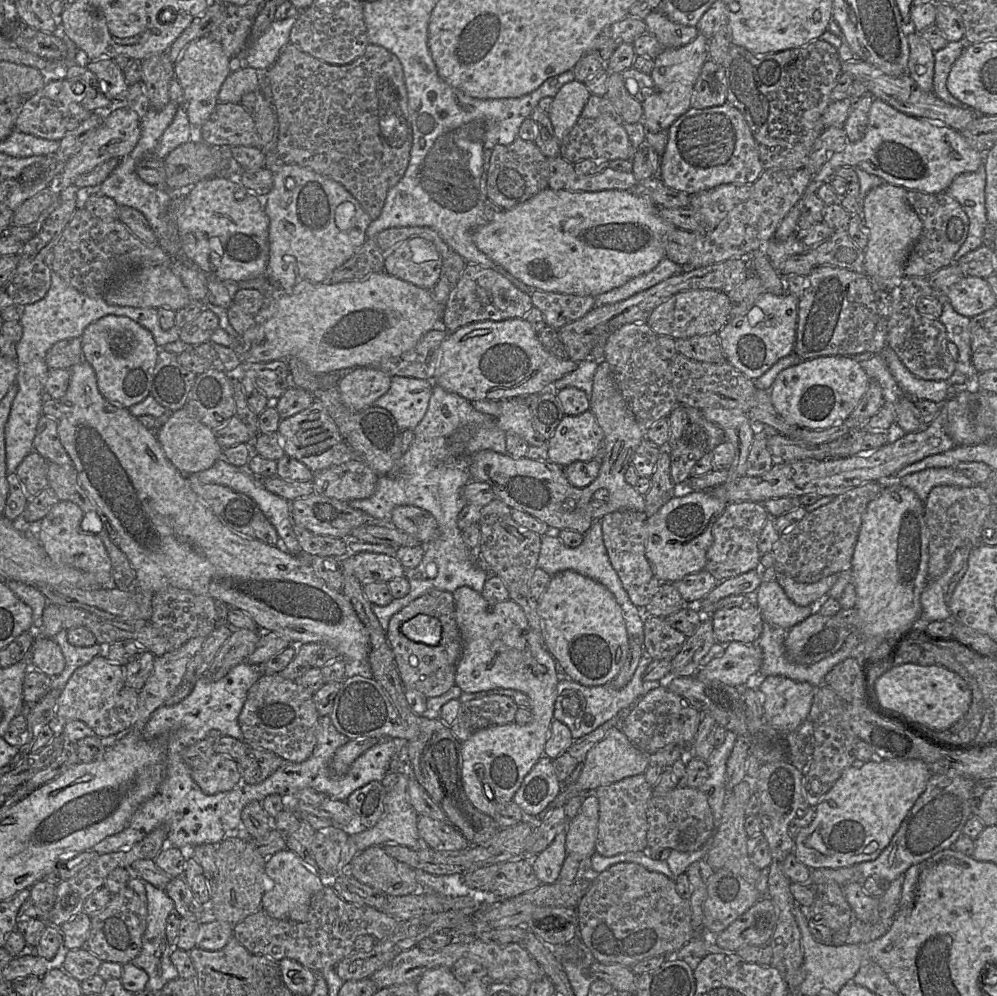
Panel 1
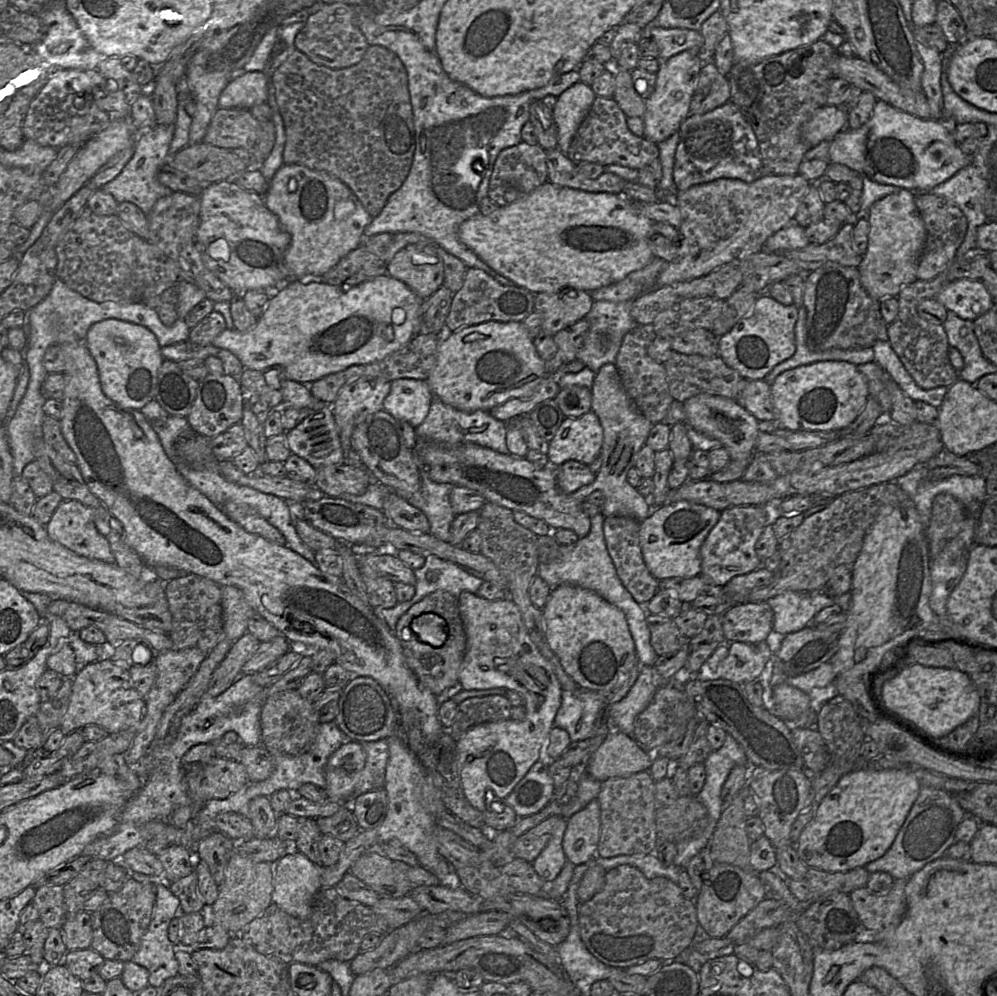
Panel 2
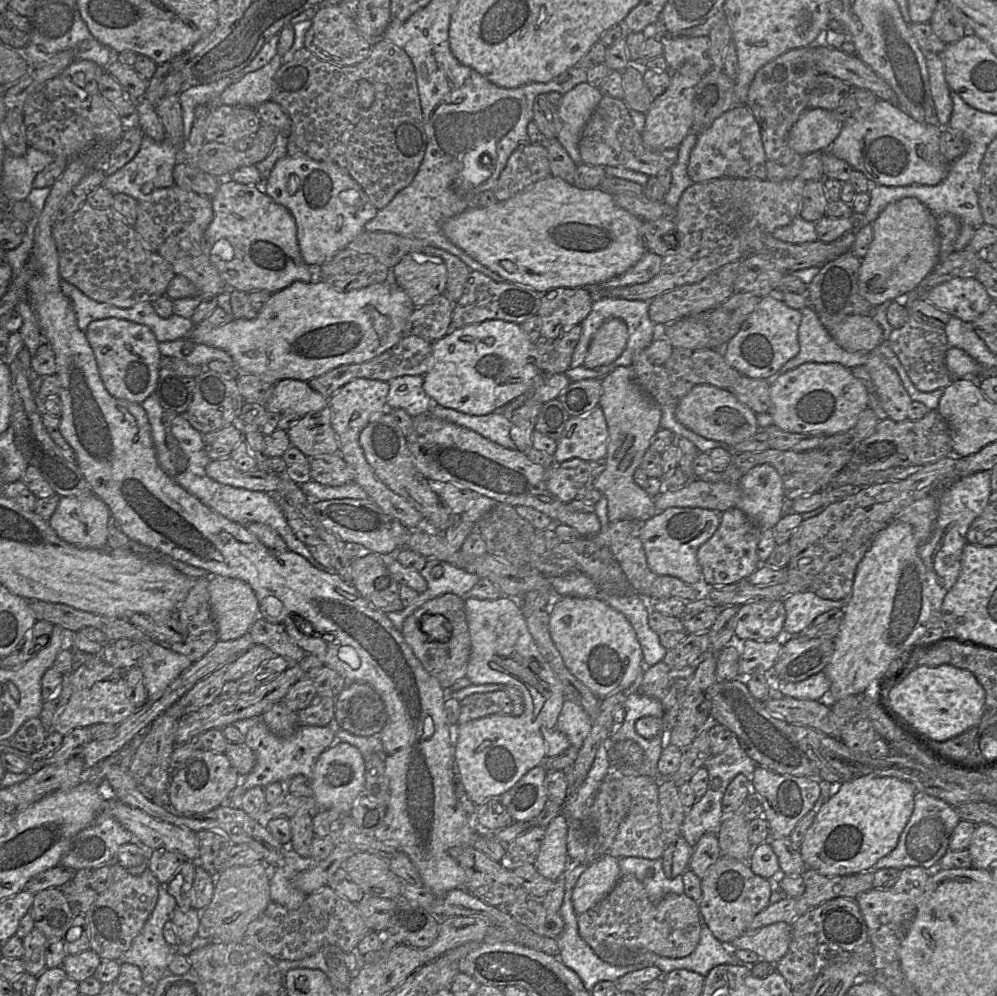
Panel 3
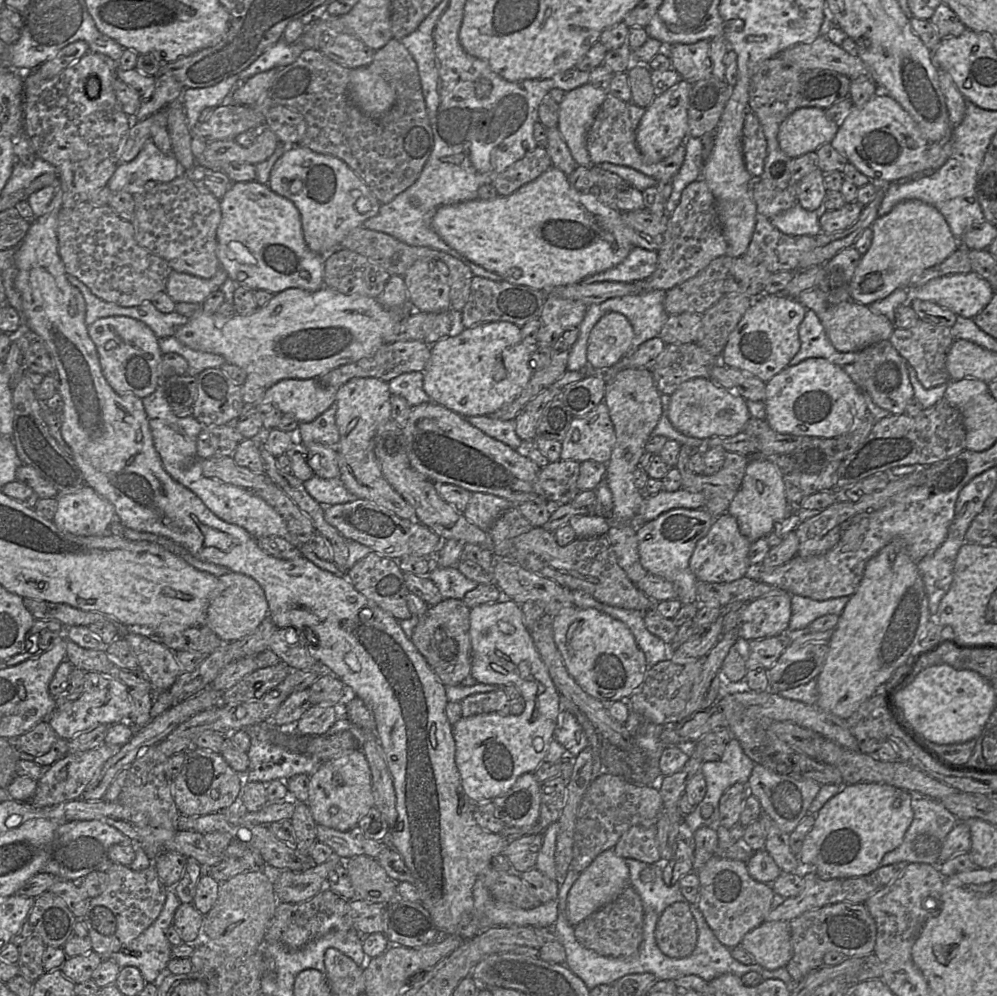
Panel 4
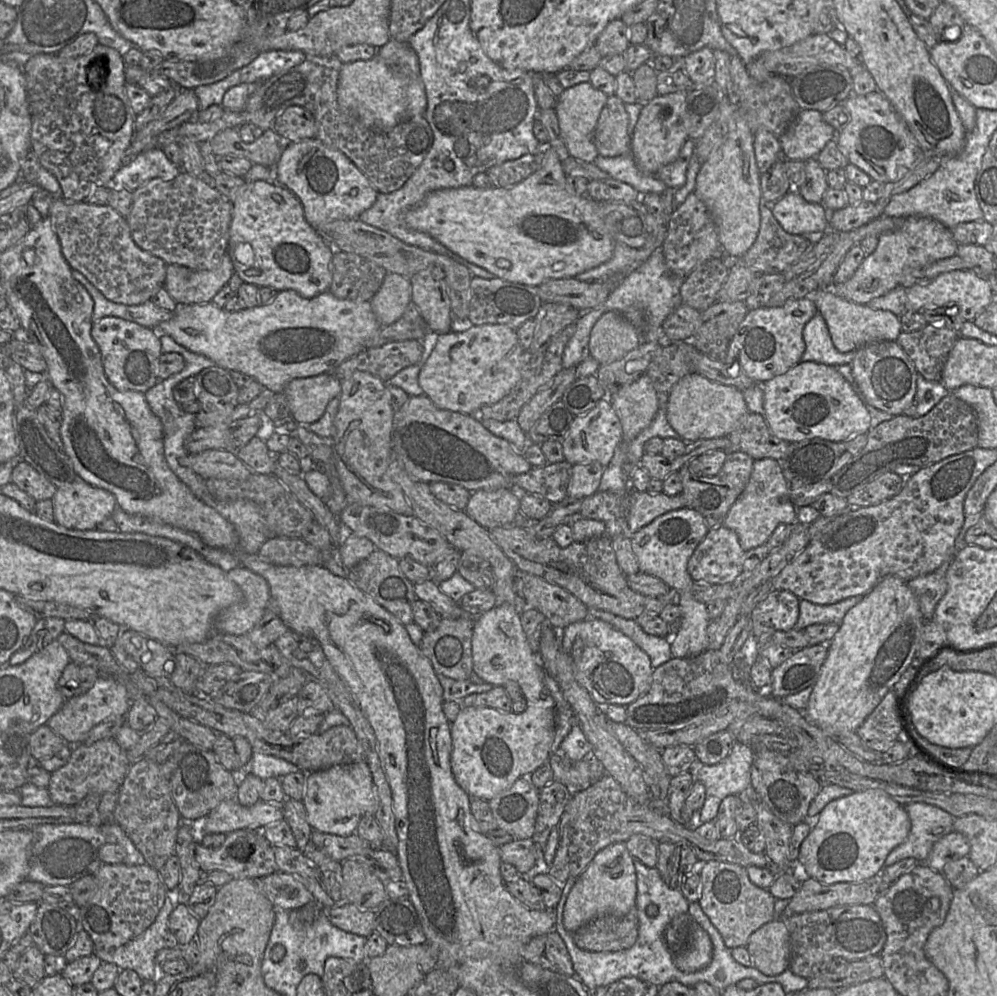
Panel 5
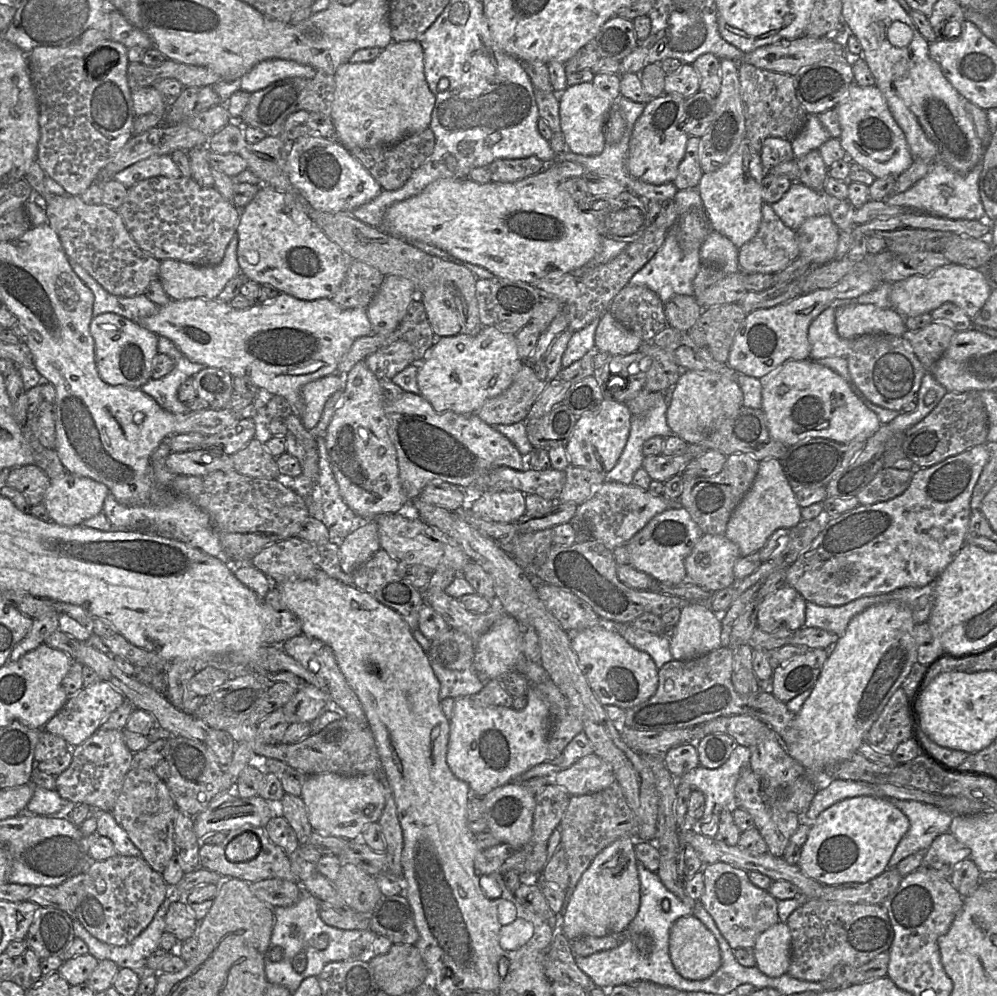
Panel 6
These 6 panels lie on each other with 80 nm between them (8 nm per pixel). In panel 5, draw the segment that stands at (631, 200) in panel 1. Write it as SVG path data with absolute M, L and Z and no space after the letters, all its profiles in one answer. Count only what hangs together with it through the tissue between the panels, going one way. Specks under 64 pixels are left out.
M544 145L542 167L510 188L477 188L473 185L431 192L418 206L405 214L406 225L426 233L436 241L496 277L531 286L549 279L572 278L608 261L614 251L615 239L598 215L598 202L578 196L567 185L566 173L556 151Z

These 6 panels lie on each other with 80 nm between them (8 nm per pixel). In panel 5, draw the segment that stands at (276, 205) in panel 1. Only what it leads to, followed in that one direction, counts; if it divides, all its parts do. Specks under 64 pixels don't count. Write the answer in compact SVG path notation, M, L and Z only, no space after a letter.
M315 137L292 142L284 148L276 164L275 182L297 196L306 221L316 231L335 220L357 219L375 203L378 195L368 178L346 155Z

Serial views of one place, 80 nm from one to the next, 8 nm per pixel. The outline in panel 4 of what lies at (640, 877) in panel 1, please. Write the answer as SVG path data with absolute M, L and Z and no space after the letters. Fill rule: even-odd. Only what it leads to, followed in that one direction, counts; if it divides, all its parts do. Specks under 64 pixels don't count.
M629 885L612 902L600 908L574 927L577 941L601 956L628 958L635 955L643 940L644 908L635 889ZM685 900L668 906L660 915L655 940L665 955L681 959L695 950L698 940L696 921Z

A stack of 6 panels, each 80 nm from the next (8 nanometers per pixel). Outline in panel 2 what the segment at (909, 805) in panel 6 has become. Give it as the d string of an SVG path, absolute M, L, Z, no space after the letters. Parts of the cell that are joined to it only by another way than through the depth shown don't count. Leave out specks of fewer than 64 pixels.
M921 787L918 798L899 830L890 849L880 859L865 866L870 874L887 872L895 880L909 879L927 863L943 857L954 843L959 824L967 816L966 811L946 791L932 787Z

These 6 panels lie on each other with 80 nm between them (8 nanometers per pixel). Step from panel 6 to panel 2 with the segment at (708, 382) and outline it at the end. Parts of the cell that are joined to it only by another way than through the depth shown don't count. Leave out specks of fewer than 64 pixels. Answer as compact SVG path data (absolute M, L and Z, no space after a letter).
M708 393L697 394L683 402L688 423L697 432L719 440L730 454L731 460L751 459L759 436L758 420L736 400Z

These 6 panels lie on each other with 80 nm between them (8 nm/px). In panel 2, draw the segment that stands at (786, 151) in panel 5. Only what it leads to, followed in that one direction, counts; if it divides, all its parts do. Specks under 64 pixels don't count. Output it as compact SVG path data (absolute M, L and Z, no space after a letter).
M837 106L819 108L802 127L802 137L811 147L822 141L832 141L842 130L848 129L848 113Z

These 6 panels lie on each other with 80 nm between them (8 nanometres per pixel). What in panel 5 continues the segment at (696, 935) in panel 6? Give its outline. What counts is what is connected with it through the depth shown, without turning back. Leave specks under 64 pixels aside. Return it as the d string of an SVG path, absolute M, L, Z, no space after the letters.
M692 919L688 943L674 955L676 966L683 972L696 972L706 968L712 956L713 944L709 934Z

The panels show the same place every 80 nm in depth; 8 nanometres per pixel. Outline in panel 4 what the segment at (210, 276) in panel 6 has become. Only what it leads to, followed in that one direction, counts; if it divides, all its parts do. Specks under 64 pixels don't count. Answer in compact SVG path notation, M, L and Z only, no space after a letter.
M222 267L209 279L171 270L165 292L175 303L201 304L211 292L218 290L227 278Z

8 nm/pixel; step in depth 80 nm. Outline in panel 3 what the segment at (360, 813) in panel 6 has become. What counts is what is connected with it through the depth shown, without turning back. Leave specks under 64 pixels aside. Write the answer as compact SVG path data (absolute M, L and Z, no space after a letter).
M346 742L334 743L318 758L311 778L316 810L350 813L354 801L365 792L365 761L356 747Z

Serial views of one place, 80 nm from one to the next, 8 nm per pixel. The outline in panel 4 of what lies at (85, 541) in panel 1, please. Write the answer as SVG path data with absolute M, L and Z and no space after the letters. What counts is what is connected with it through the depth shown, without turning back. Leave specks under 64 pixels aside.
M86 484L75 493L57 496L53 523L77 536L103 536L109 534L115 515L113 504Z

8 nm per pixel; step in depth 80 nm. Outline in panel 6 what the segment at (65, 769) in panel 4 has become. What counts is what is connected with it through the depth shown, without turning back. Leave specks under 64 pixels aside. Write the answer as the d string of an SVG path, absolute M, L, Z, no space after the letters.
M98 729L81 744L71 747L69 767L56 776L56 791L75 804L83 803L92 809L111 812L131 769L133 754L127 747L122 730Z

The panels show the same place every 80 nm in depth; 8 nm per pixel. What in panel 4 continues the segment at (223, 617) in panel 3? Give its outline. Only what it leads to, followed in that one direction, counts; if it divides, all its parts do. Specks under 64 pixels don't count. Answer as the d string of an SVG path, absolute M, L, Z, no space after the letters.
M232 571L218 577L214 597L209 601L206 626L224 642L239 640L253 633L268 615L268 604L262 587L253 578Z

